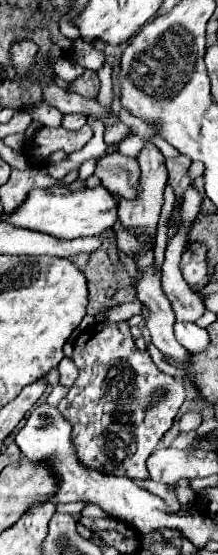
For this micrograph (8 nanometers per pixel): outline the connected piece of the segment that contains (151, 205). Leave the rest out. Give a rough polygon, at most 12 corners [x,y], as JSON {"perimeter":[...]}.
{"perimeter":[[151,143],[137,157],[141,179],[135,199],[119,197],[121,223],[155,237],[165,159]]}

